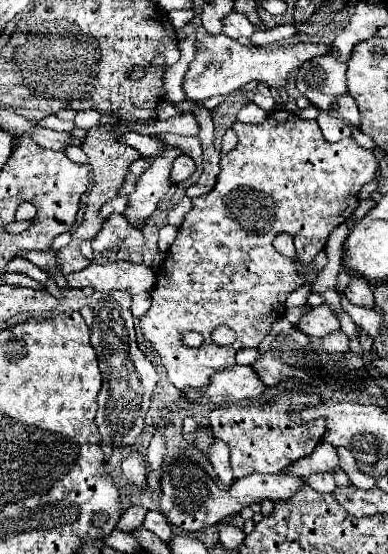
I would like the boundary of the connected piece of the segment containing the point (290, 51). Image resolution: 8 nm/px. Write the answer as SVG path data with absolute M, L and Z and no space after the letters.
M203 27L197 29L197 35L199 35L199 43L197 43L197 55L193 59L193 63L189 65L189 71L183 79L183 89L185 89L185 95L189 101L199 101L199 99L209 99L213 95L229 95L233 91L237 91L239 87L251 83L251 81L257 81L257 83L265 83L273 89L277 89L283 97L283 107L287 105L285 103L285 87L287 87L287 81L289 81L289 75L291 71L299 69L305 61L313 59L313 57L319 57L319 55L327 55L331 53L331 45L319 45L319 43L289 43L289 45L269 45L269 47L245 47L245 45L239 45L235 39L227 37L227 35L209 35Z

